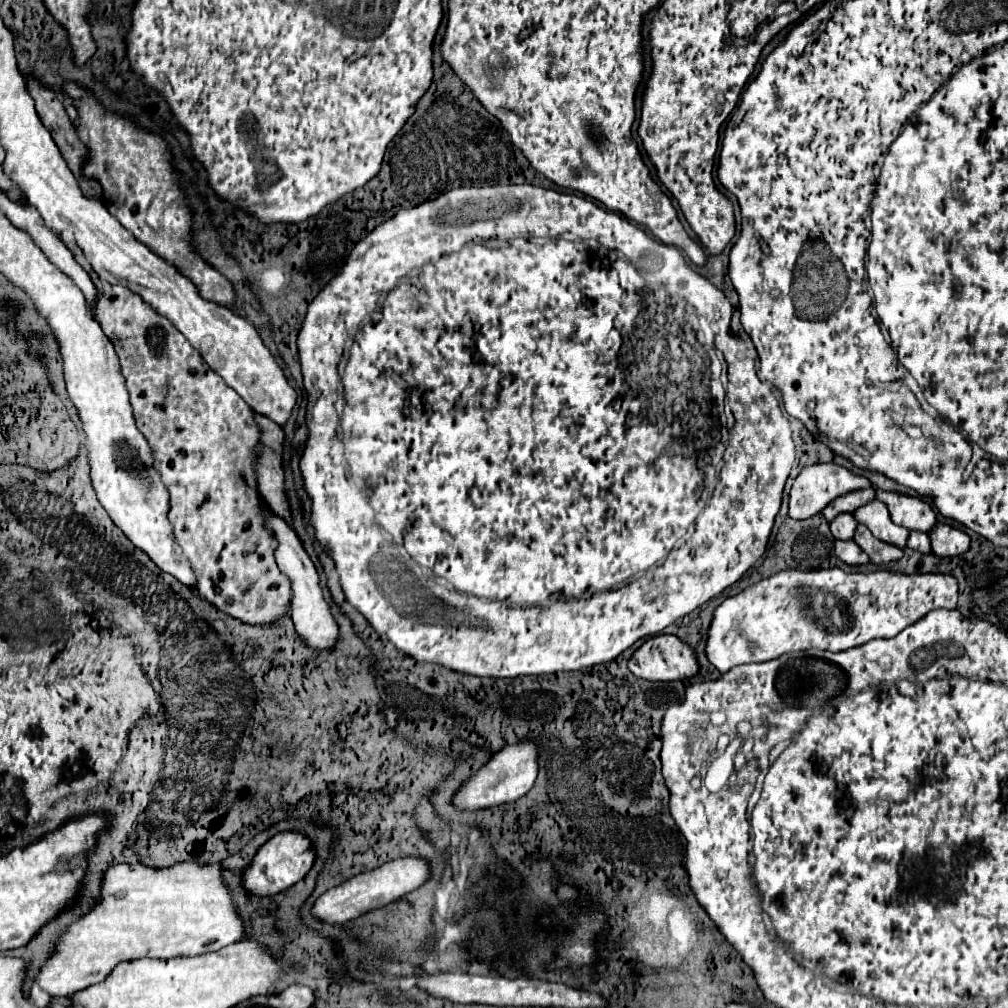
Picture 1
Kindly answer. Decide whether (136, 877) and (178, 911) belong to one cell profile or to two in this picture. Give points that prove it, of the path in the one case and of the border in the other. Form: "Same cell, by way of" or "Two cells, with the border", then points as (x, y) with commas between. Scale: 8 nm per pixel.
Same cell, by way of (161, 896)

